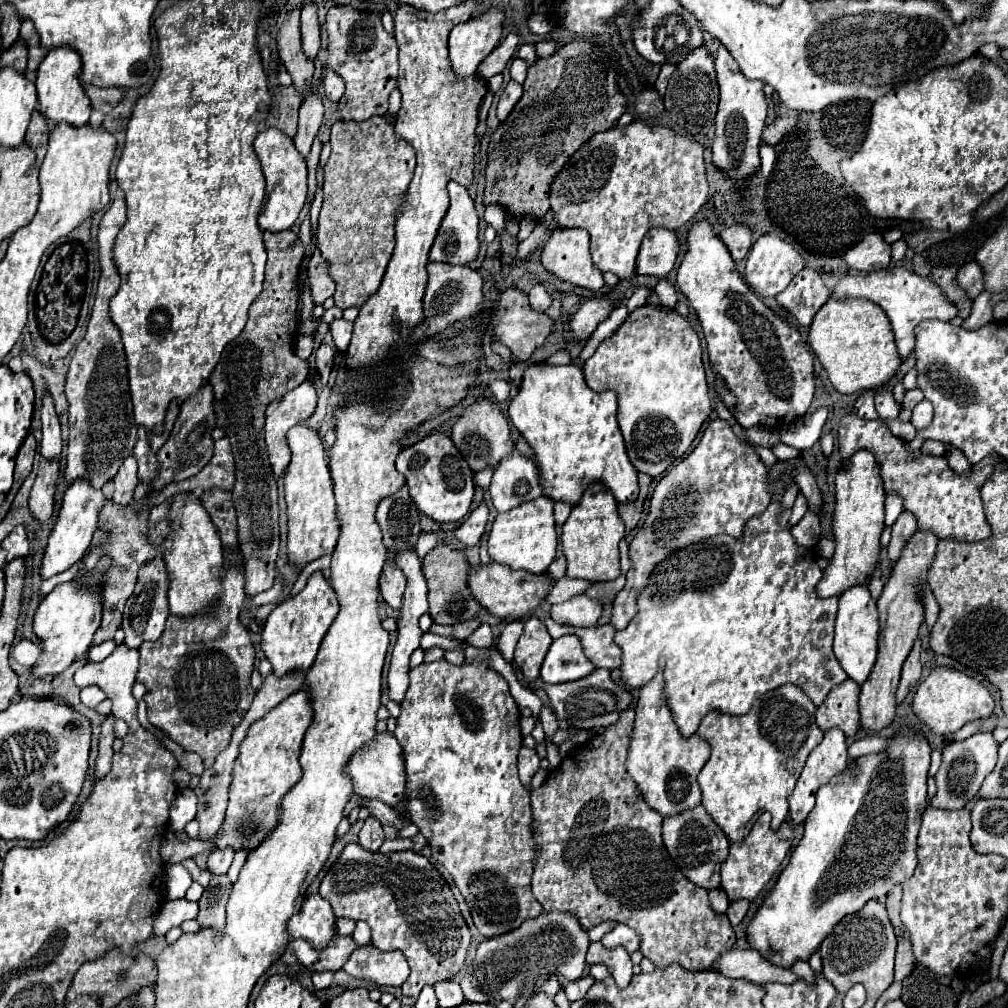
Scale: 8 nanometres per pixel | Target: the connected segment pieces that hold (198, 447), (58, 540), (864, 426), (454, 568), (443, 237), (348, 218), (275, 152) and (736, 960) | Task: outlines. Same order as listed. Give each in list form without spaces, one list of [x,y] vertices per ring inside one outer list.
[[[206,382],[200,390],[198,396],[190,396],[188,400],[182,402],[180,406],[180,416],[176,418],[176,424],[166,440],[166,444],[158,450],[158,460],[160,460],[160,472],[156,482],[152,484],[152,490],[162,490],[166,484],[172,482],[182,482],[186,478],[196,476],[212,458],[212,430],[216,428],[216,414],[214,414],[214,392],[210,382]]]
[[[78,478],[78,480],[72,482],[72,486],[68,486],[68,490],[64,494],[60,514],[58,514],[58,520],[56,520],[56,524],[52,528],[52,534],[50,534],[50,540],[48,540],[48,546],[46,546],[42,566],[40,566],[40,574],[44,578],[50,578],[54,574],[64,572],[76,560],[82,558],[82,554],[90,546],[92,536],[94,536],[94,532],[98,528],[98,516],[100,516],[100,510],[104,506],[104,502],[106,502],[106,496],[102,494],[102,490],[94,488],[84,478]]]
[[[846,414],[840,422],[840,454],[842,460],[850,458],[860,448],[866,448],[876,454],[876,462],[880,464],[880,474],[884,480],[886,492],[898,492],[904,498],[904,510],[912,512],[918,520],[920,528],[932,530],[940,538],[956,538],[956,540],[984,540],[990,534],[990,526],[986,522],[982,500],[978,494],[980,484],[992,474],[994,462],[1002,462],[1000,458],[984,458],[980,464],[974,464],[974,472],[970,476],[958,476],[950,470],[944,456],[926,456],[918,454],[914,462],[908,462],[908,444],[896,438],[888,426],[880,420],[862,420],[854,414]]]
[[[438,544],[434,550],[430,550],[424,560],[422,568],[428,580],[428,602],[430,602],[430,616],[436,624],[444,626],[454,626],[460,622],[470,620],[472,616],[478,614],[480,604],[472,596],[472,590],[468,586],[468,576],[470,576],[470,566],[468,558],[462,550],[450,546],[450,544]]]
[[[448,182],[448,192],[450,192],[450,208],[438,228],[436,240],[430,248],[430,260],[432,262],[446,262],[446,264],[468,264],[478,256],[478,214],[474,208],[474,200],[470,198],[468,190],[460,186],[458,182]]]
[[[376,116],[364,122],[336,120],[330,136],[332,154],[324,168],[324,206],[318,226],[318,248],[330,264],[336,282],[334,302],[338,308],[362,306],[382,282],[394,250],[394,214],[400,194],[412,180],[414,150],[398,142],[394,124]]]
[[[266,128],[254,140],[254,150],[260,158],[262,172],[266,178],[266,204],[258,218],[262,230],[282,232],[288,230],[306,204],[306,160],[296,150],[294,140],[286,136],[280,128]]]
[[[748,948],[748,950],[730,950],[720,956],[716,966],[712,970],[722,972],[728,978],[744,978],[754,984],[760,982],[782,982],[782,984],[792,984],[796,980],[796,974],[790,968],[780,968],[770,964],[758,950]]]

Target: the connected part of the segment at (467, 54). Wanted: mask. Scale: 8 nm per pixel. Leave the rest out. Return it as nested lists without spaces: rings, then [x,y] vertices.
[[[488,10],[480,18],[472,18],[470,22],[452,28],[448,50],[456,78],[472,76],[478,64],[498,46],[502,18],[504,14],[500,10]]]

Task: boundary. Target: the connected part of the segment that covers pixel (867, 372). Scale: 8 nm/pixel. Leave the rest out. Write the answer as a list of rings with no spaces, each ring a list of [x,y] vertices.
[[[830,298],[816,312],[806,342],[840,394],[884,388],[902,364],[890,320],[874,302],[836,302]]]

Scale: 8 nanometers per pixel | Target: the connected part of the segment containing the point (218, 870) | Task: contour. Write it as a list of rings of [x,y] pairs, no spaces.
[[[228,846],[228,848],[216,848],[210,852],[210,858],[208,858],[208,870],[214,872],[214,874],[226,874],[230,864],[232,864],[232,858],[234,858],[234,848]]]

